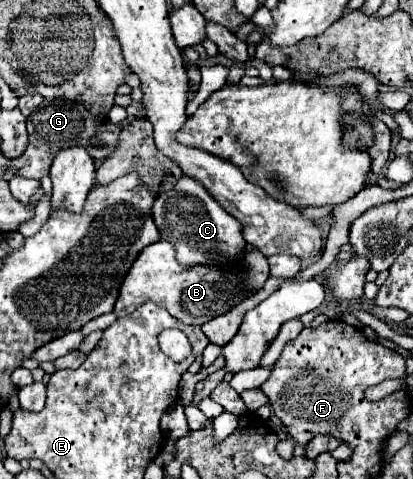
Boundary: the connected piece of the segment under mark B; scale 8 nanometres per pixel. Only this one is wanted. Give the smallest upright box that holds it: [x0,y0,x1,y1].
[114,241,270,325]

